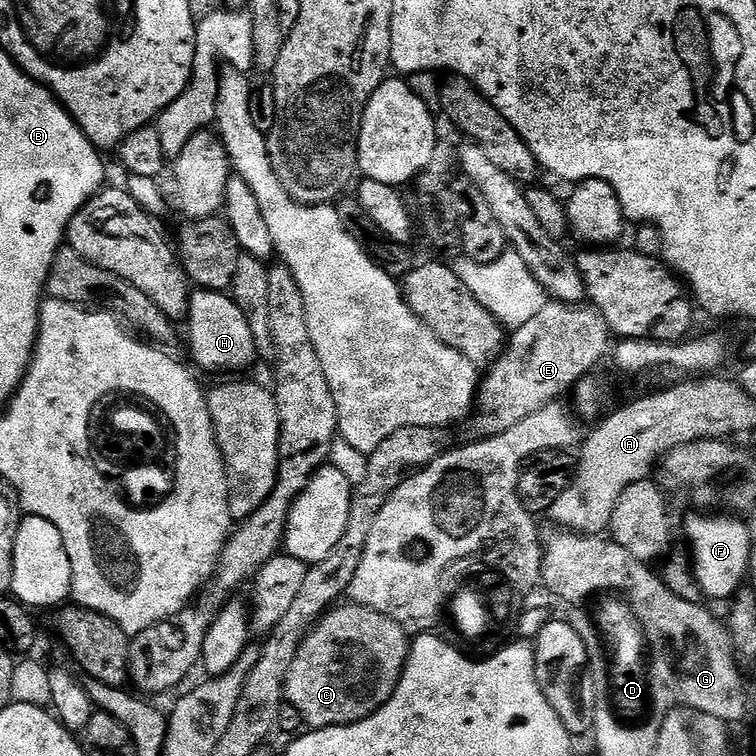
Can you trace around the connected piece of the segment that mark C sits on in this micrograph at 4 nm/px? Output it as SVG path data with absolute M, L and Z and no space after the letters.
M341 603L325 612L316 621L315 628L301 642L298 654L288 667L288 676L284 680L287 703L294 705L305 725L312 730L356 724L377 712L394 694L408 664L409 651L409 633L404 631L401 624L394 622L394 618L378 614L360 604Z

